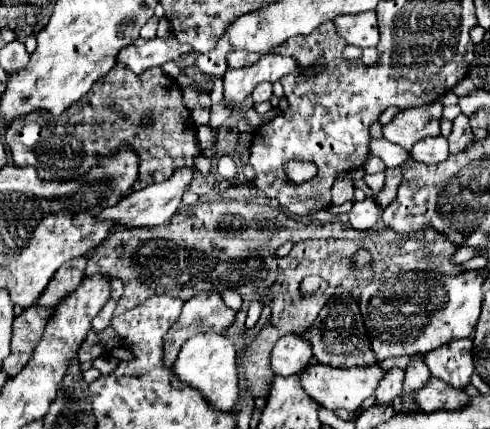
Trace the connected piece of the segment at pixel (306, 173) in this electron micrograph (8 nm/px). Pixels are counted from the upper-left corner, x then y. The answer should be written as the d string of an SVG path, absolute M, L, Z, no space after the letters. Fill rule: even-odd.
M289 160L285 164L285 174L291 182L301 184L301 182L307 182L313 176L317 176L317 166L313 162L305 162L305 160Z

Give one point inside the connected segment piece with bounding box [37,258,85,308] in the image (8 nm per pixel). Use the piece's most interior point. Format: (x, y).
(69, 275)

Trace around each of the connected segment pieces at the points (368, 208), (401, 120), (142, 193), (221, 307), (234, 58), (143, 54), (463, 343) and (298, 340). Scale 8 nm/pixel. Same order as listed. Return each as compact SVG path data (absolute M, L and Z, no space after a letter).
M365 196L359 202L353 202L353 208L349 212L349 222L357 230L371 230L379 224L379 218L383 214L383 208L375 200L375 196Z
M433 102L429 106L419 106L419 108L409 108L401 110L393 122L383 126L383 136L407 152L411 148L427 138L427 136L437 136L439 134L439 120L441 120L441 102Z
M187 166L177 168L175 174L169 180L165 180L165 182L153 182L153 184L147 184L145 188L141 188L137 192L127 194L119 204L109 206L109 208L103 208L99 212L99 216L105 218L105 220L117 220L117 224L127 226L127 228L141 228L141 226L165 224L177 212L177 208L181 204L181 196L187 190L187 186L191 184L193 174L195 174L193 168L187 168Z
M201 292L185 302L179 320L165 336L165 362L173 364L185 340L199 332L225 332L235 320L231 310L217 292Z
M231 52L229 54L229 68L241 68L249 66L260 59L260 54L254 52Z
M139 38L119 52L117 64L123 64L135 74L143 74L147 68L161 66L169 60L177 62L183 54L189 52L191 48L187 44L181 44L175 38L153 38L153 40Z
M471 338L451 340L449 344L429 352L425 356L425 364L429 366L431 376L443 380L455 390L465 390L473 376Z
M297 334L283 336L277 340L273 352L271 352L271 366L273 372L279 376L291 376L295 372L301 372L313 358L313 348L309 342Z

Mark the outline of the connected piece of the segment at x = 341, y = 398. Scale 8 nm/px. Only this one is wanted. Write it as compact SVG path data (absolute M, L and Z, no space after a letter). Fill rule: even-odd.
M317 364L303 374L301 384L305 392L309 392L309 396L313 396L313 400L317 400L327 410L337 410L337 408L357 410L369 396L373 396L373 392L379 388L381 380L387 374L389 370L383 370L379 364L357 366L357 368L335 368L329 364Z

